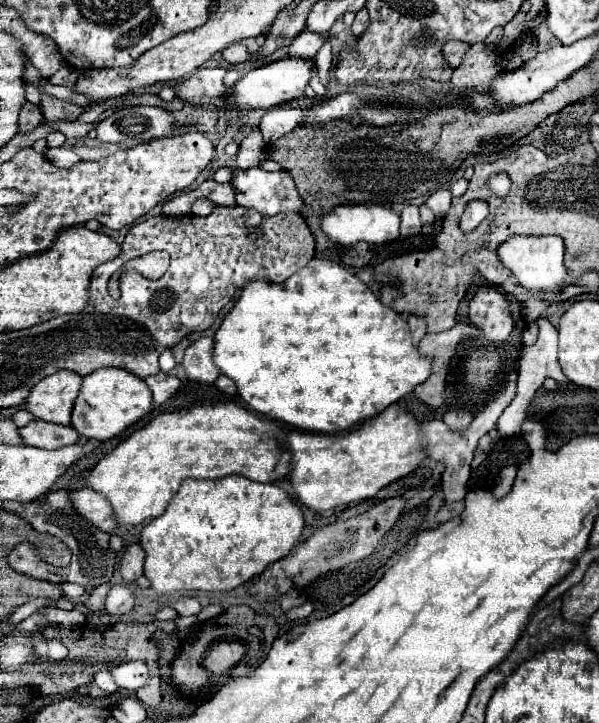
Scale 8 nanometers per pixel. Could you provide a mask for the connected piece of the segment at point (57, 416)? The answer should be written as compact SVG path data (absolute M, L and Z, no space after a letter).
M60 370L52 376L46 376L26 400L26 410L36 418L56 424L70 424L70 414L74 400L80 392L82 376L72 374L70 370Z

